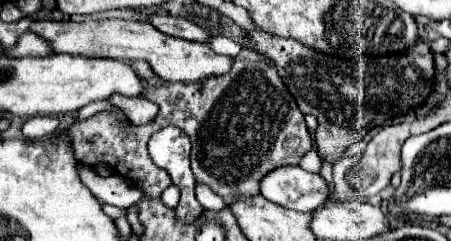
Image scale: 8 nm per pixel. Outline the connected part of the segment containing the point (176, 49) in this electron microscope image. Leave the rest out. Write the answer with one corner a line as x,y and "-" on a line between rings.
40,18
34,20
28,28
42,40
48,42
54,54
74,54
74,56
92,56
92,58
114,58
114,60
144,60
150,68
168,82
196,82
210,76
222,76
232,68
230,56
216,54
210,46
190,40
180,40
156,30
148,20
102,20
102,22
72,22
72,20
52,20

